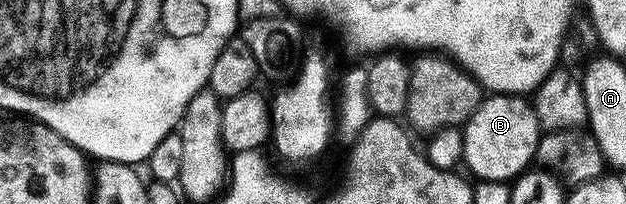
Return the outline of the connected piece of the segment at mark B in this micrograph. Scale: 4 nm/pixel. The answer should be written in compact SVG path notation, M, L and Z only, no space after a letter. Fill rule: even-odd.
M490 94L464 125L462 159L465 167L470 167L478 175L479 181L510 182L531 167L539 135L538 119L529 99L518 94Z

